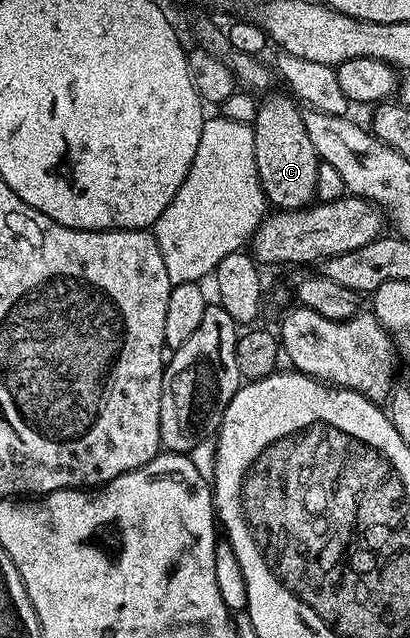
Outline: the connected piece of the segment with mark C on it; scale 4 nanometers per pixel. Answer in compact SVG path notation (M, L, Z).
M285 92L273 93L269 94L271 97L266 102L263 100L259 104L252 126L256 171L267 202L275 210L304 209L316 197L316 175L320 158L316 147L312 147L312 139L308 139L299 102Z

